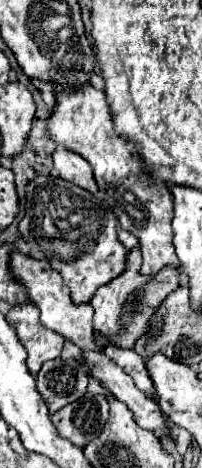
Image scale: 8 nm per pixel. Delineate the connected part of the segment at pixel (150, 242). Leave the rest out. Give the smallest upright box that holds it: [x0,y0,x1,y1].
[46,84,180,274]

